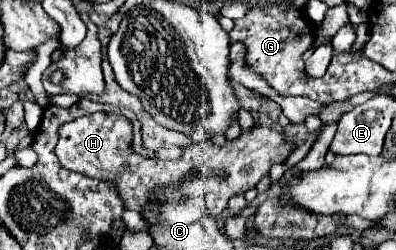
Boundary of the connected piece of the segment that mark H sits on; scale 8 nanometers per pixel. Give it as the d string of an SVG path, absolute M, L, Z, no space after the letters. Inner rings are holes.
M95 112L61 126L55 154L63 168L113 184L127 210L141 212L149 202L181 202L181 198L197 196L205 200L209 214L217 218L225 210L229 198L255 188L257 182L269 174L269 168L283 162L293 150L293 144L279 132L255 126L251 132L241 132L235 142L225 142L223 146L199 142L185 148L179 162L163 162L131 152L131 136L131 124L125 116Z

